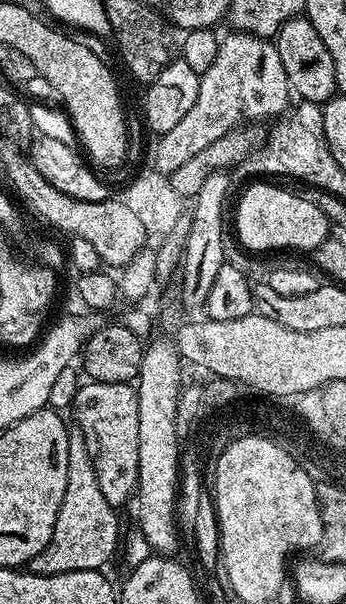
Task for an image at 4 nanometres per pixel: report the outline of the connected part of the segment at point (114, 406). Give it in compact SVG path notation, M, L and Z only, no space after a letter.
M84 381L73 403L78 433L85 440L85 448L95 465L97 484L105 500L116 508L133 498L137 490L137 400L139 391L130 382L105 384Z

